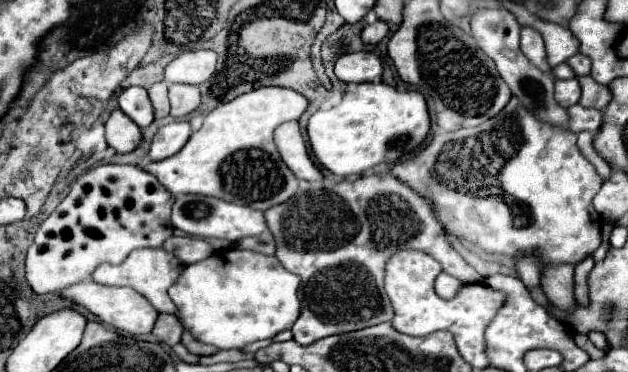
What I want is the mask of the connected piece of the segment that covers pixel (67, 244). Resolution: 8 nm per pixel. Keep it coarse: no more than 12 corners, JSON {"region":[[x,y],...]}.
{"region":[[139,166],[83,172],[25,258],[61,292],[173,232],[173,196]]}

